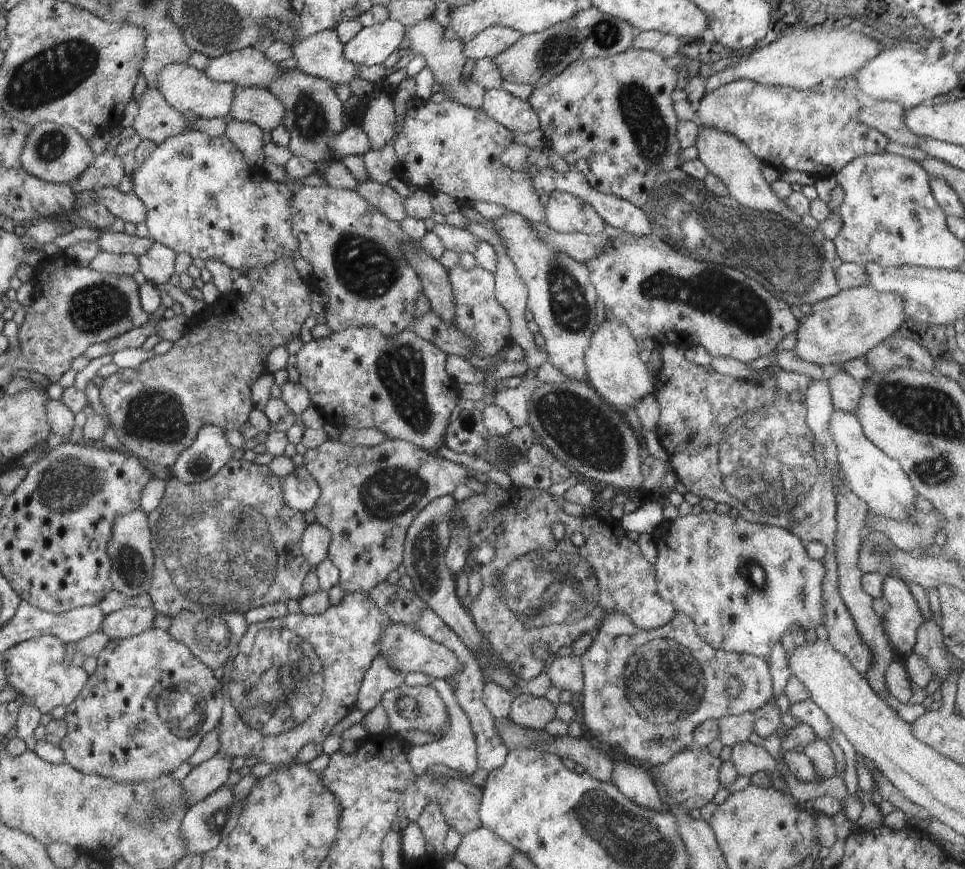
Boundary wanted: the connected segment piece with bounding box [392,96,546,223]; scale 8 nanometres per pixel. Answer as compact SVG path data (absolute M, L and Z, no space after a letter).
M416 96L408 102L402 129L392 144L397 162L406 170L408 182L419 189L437 195L438 192L446 193L461 205L474 205L477 202L494 203L504 206L507 211L524 216L529 222L546 223L544 201L534 192L531 177L523 172L510 170L500 162L500 156L508 146L514 144L514 134L504 128L502 124L488 118L480 110L473 110L462 106L458 102L444 99L440 104L422 103Z

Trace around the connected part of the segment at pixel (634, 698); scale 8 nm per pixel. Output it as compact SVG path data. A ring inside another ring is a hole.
M612 612L602 620L592 645L581 656L584 690L582 716L588 732L615 751L636 760L637 764L659 766L669 762L676 753L697 747L694 730L707 721L754 713L773 697L772 680L768 661L754 654L735 654L714 650L696 633L694 622L681 613L676 613L671 622L656 630L638 630L626 614ZM738 678L742 692L738 698L726 696L726 682Z

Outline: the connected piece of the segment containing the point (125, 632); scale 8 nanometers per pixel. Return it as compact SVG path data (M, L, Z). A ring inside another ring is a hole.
M134 606L122 607L117 612L104 616L100 630L110 640L128 639L153 628L154 618L156 618L154 609Z

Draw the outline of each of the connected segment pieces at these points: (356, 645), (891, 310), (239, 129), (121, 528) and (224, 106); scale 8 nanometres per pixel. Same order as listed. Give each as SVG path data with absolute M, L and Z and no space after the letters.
M356 592L345 593L340 604L331 605L324 614L289 613L249 625L223 667L224 704L218 754L246 759L255 756L258 762L279 766L294 762L308 743L322 745L333 728L356 709L365 673L378 655L378 642L386 634L390 620L368 598L368 593Z
M865 285L841 289L838 294L812 304L809 314L799 321L794 352L800 360L814 365L843 364L865 357L892 337L907 320L900 294L880 293Z
M231 121L227 124L226 138L249 157L256 166L263 166L267 160L267 147L263 142L264 132L256 124Z
M141 508L132 510L130 514L116 516L112 522L112 538L108 540L106 554L112 560L110 568L110 582L113 590L128 597L150 593L152 570L155 568L155 554L151 550L151 532L147 522L147 514Z
M168 64L158 74L158 90L168 105L196 118L224 119L230 113L234 88L234 84L213 82L202 71L187 64Z

